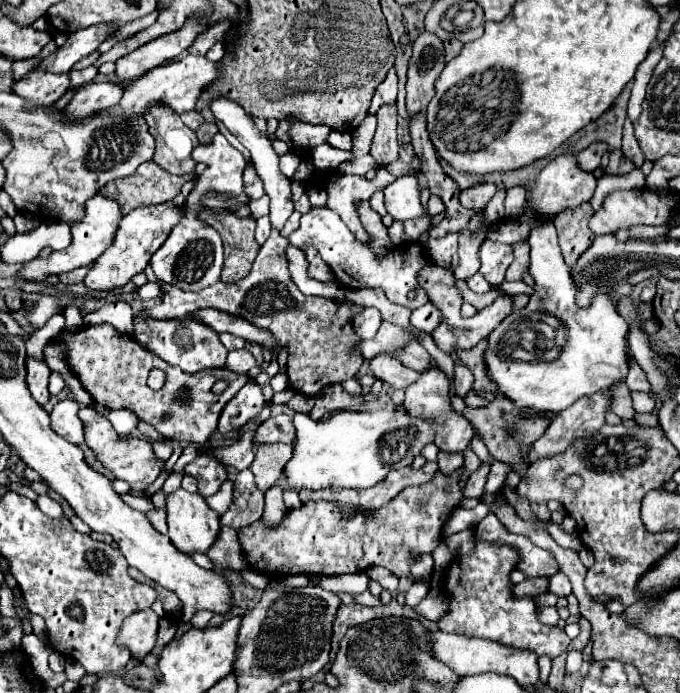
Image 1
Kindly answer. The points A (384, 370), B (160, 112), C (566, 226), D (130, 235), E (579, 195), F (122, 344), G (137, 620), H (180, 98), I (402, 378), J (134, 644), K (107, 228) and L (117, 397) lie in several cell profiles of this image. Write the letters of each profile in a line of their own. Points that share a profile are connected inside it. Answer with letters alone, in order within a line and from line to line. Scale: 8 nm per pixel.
A I
B
C
D
E
F L
G J
H
K

